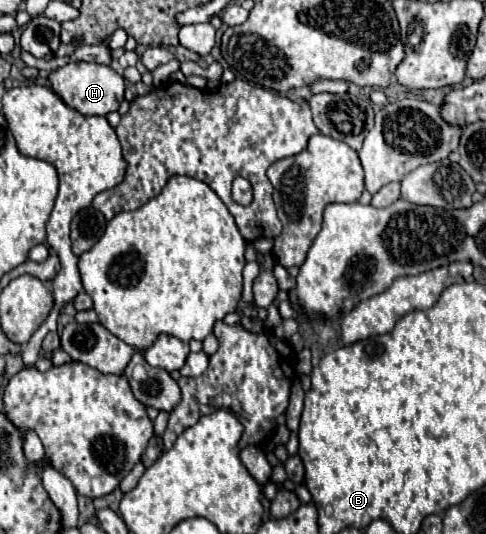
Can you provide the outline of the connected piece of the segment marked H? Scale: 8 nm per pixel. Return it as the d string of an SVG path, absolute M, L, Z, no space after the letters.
M73 62L63 68L57 68L49 76L49 80L51 80L51 88L61 96L61 100L85 116L107 116L109 112L117 112L119 104L125 100L127 80L113 66Z

